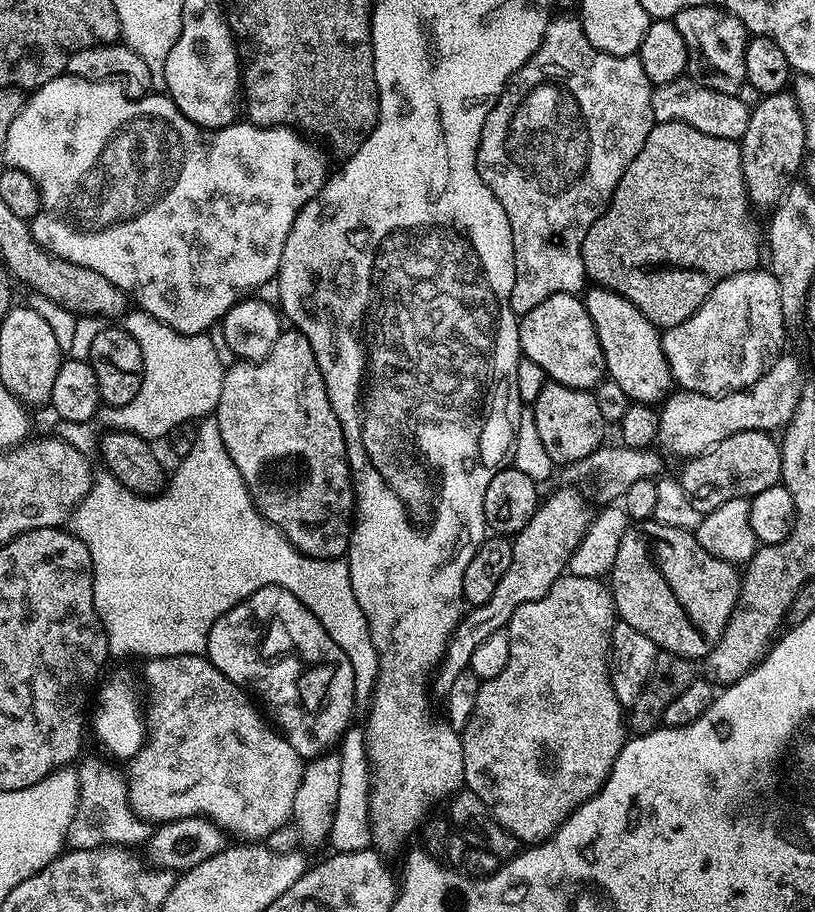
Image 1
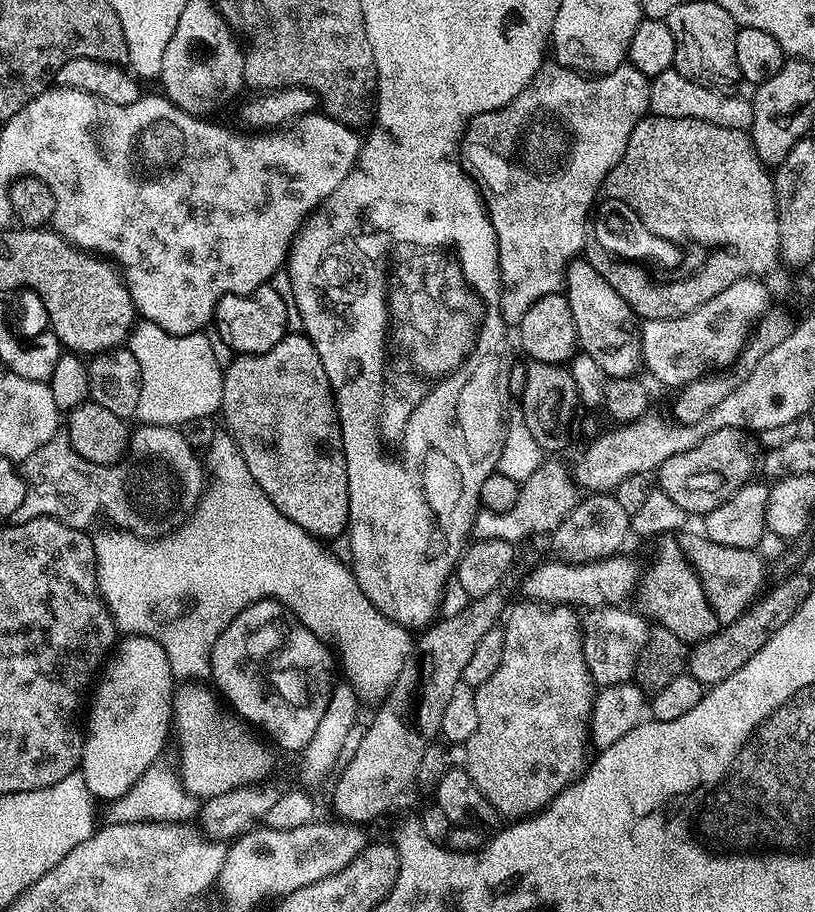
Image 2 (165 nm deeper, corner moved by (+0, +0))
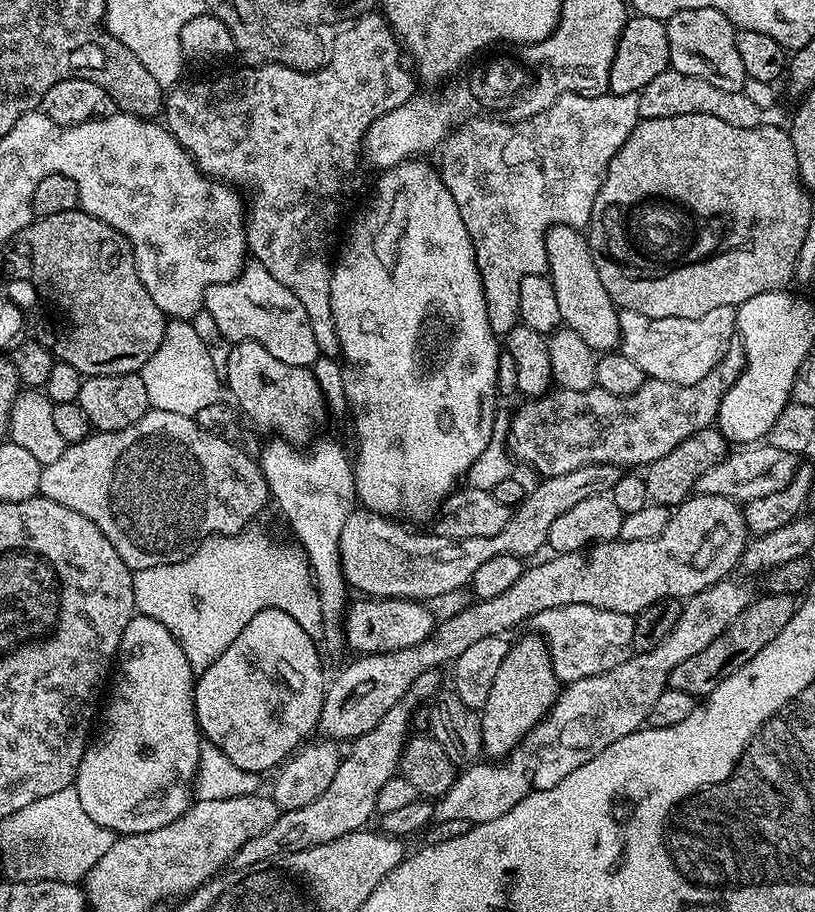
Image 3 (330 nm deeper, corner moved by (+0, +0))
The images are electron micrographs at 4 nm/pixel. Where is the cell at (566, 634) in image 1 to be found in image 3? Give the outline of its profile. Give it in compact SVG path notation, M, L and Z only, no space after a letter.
M527 634L517 644L509 647L498 675L494 677L494 686L490 686L490 698L486 706L479 709L482 722L483 751L489 757L503 758L512 751L513 746L527 734L535 724L543 720L552 708L556 697L560 695L561 681L554 674L550 662L548 645L535 634Z

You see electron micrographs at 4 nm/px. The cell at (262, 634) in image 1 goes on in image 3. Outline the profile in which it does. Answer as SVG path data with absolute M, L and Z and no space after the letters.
M263 608L220 657L199 673L194 706L200 735L241 773L271 773L317 731L326 676L324 680L316 642L290 614Z

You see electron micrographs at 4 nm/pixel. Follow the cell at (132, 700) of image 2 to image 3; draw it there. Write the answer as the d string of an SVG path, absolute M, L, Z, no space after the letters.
M137 614L132 617L120 639L110 688L111 684L108 705L102 708L104 725L100 733L98 728L91 737L84 751L74 787L86 814L90 814L98 826L109 828L120 836L158 830L158 826L174 822L174 818L194 803L194 781L200 768L202 751L202 737L194 706L194 673L174 634L170 634L162 622Z

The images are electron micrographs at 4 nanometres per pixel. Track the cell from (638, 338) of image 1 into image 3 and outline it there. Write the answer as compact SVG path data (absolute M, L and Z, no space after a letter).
M559 224L547 232L544 241L548 272L552 277L554 298L558 298L563 327L578 334L597 354L619 349L620 315L612 296L606 294L606 286L602 286L602 278L598 278L587 235L579 228Z

